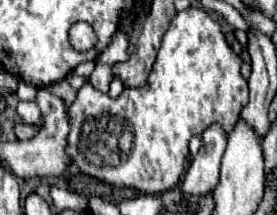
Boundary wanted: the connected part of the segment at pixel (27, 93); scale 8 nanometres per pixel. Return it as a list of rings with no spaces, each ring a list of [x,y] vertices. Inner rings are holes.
[[[20,81],[18,83],[18,91],[16,91],[16,95],[22,99],[22,101],[36,101],[36,95],[38,95],[38,87],[34,87],[34,85],[28,85],[28,83],[24,83],[24,81]]]

